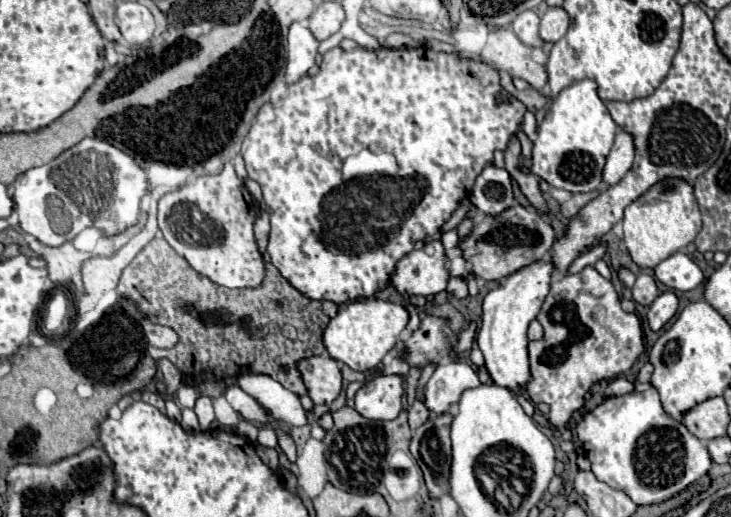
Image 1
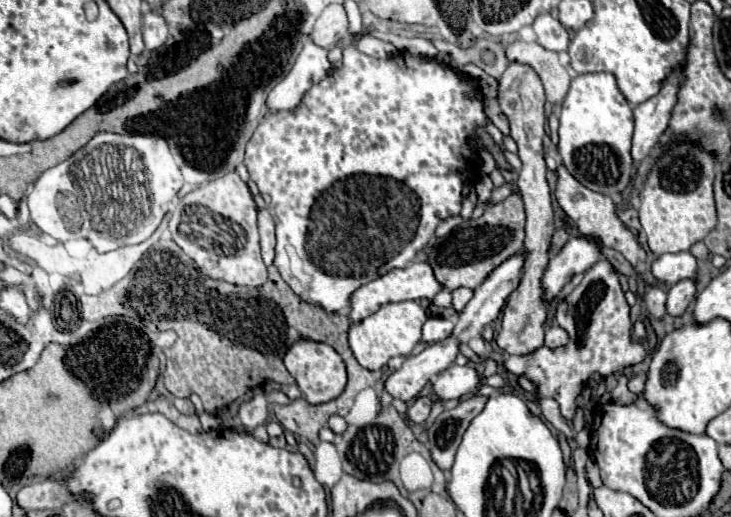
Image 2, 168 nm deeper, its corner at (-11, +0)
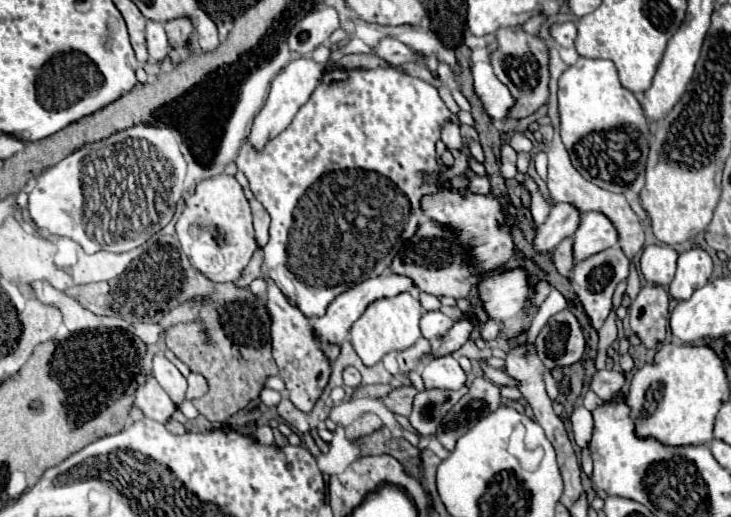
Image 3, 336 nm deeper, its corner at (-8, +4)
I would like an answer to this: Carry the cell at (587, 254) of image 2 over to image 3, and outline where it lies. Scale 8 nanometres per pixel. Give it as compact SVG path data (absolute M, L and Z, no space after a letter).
M600 212L584 214L582 224L574 234L574 258L584 260L612 246L618 246L618 234L612 222Z

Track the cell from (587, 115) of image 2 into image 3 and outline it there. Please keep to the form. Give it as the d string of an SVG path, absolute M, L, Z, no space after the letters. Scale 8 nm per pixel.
M580 56L558 82L560 134L572 166L592 184L610 192L640 192L644 188L644 136L646 150L650 124L636 96L626 90L610 60Z

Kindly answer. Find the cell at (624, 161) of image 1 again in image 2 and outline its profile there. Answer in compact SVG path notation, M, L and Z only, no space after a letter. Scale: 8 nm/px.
M681 70L671 72L671 76L663 82L663 88L657 96L649 98L647 102L635 106L635 132L631 144L631 158L639 164L651 148L659 142L663 132L667 130L667 122L671 118L671 108L677 102L677 88L681 82Z

